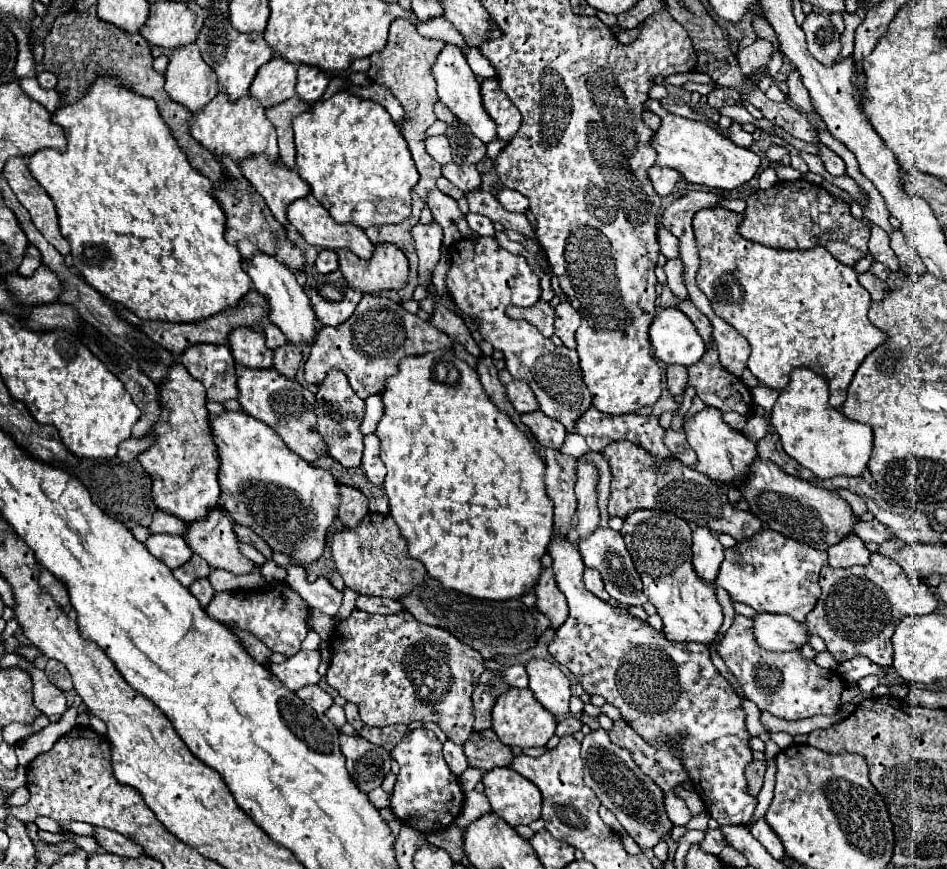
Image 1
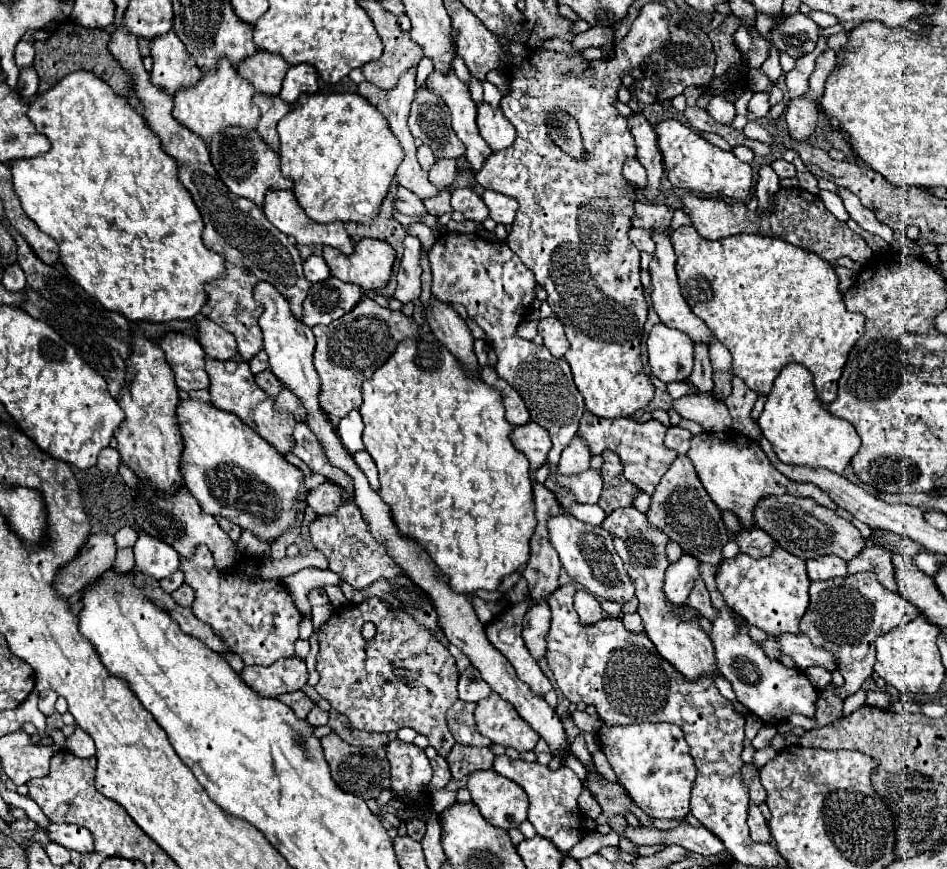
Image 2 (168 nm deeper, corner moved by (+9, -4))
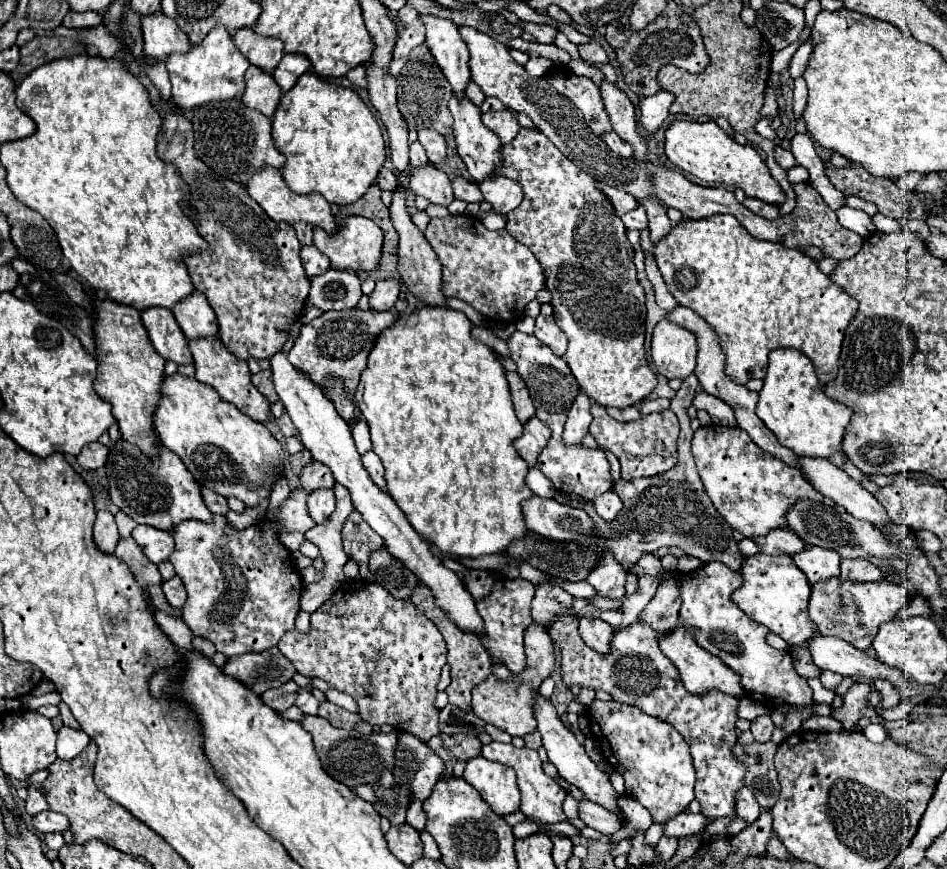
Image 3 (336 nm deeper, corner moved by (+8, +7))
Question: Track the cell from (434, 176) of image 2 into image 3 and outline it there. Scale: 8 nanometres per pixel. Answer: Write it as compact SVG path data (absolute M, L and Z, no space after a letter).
M420 128L418 130L418 140L424 146L430 164L440 164L440 162L446 160L448 144L446 144L446 140L438 132L434 132L430 128Z

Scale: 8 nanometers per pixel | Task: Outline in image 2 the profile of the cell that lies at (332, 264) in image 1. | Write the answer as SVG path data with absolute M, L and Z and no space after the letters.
M311 255L303 263L303 273L305 273L307 281L319 283L319 281L329 277L329 267L327 267L327 263L325 263L325 259L321 255Z

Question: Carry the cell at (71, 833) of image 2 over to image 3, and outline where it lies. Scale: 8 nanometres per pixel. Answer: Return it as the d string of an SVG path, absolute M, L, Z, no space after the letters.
M44 810L40 812L38 816L32 818L34 822L34 828L42 834L62 834L64 830L70 828L70 820L64 816L64 814L58 814L58 812L52 812L52 810Z

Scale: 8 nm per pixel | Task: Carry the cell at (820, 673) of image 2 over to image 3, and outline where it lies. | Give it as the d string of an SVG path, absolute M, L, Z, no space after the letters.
M819 677L808 680L808 684L812 688L813 698L816 703L831 705L835 694L832 691L824 688L820 683Z

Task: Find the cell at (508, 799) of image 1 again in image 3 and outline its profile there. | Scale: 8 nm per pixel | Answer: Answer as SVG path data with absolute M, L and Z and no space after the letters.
M478 756L466 762L464 780L478 790L496 814L508 816L520 808L520 788L514 768Z

